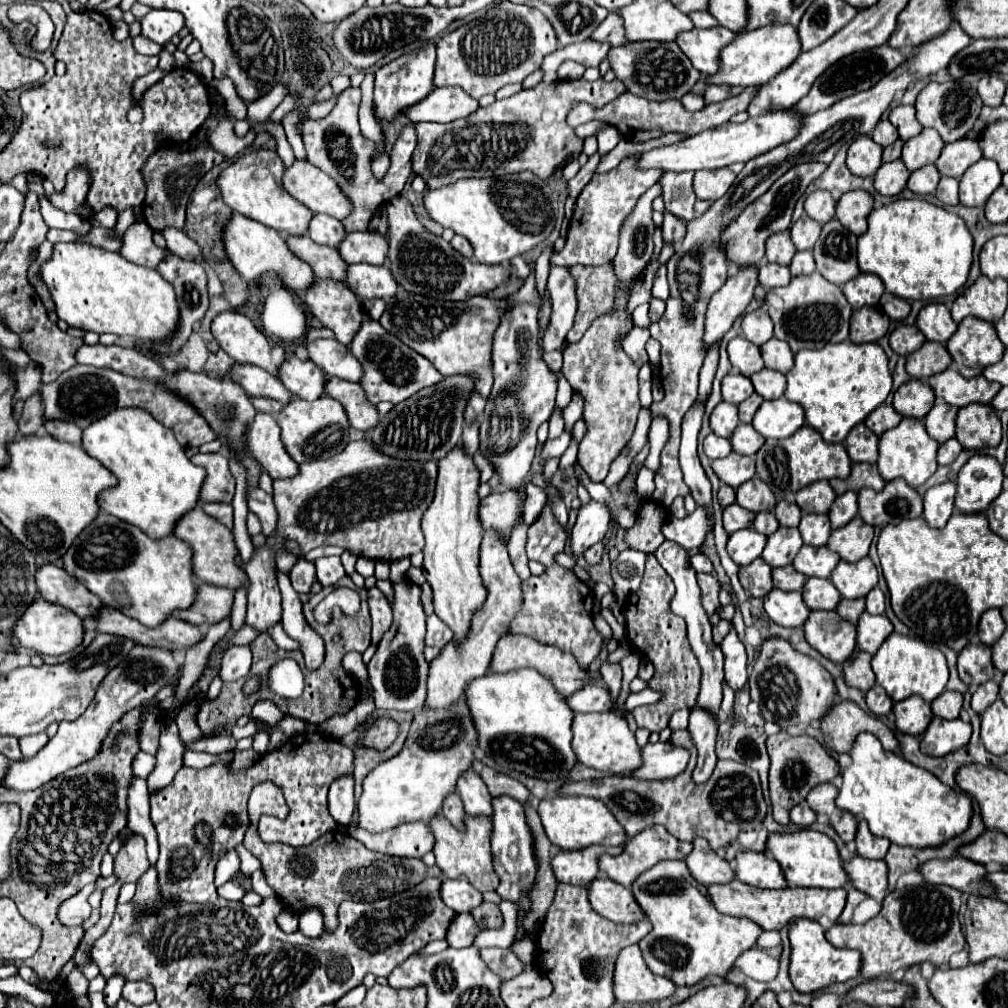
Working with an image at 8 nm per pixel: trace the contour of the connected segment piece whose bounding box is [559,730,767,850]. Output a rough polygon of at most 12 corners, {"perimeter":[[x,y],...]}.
{"perimeter":[[719,760],[691,782],[675,778],[567,780],[559,794],[601,800],[629,838],[663,824],[713,850],[755,830],[767,806],[755,770]]}

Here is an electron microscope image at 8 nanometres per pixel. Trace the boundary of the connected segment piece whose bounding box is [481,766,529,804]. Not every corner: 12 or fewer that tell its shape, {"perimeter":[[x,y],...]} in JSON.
{"perimeter":[[483,766],[481,778],[491,796],[507,794],[521,804],[529,790],[515,778]]}

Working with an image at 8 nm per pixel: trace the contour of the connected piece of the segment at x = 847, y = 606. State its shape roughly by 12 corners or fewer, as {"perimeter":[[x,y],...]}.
{"perimeter":[[865,598],[841,600],[837,612],[851,624],[857,624],[865,612]]}

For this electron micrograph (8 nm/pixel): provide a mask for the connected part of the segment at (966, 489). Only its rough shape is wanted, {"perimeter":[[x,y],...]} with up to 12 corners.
{"perimeter":[[975,454],[957,476],[955,508],[985,512],[1001,494],[1003,468]]}

